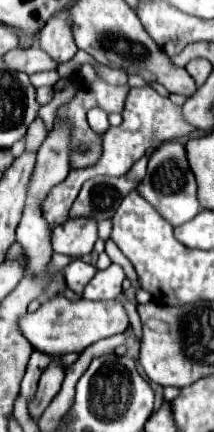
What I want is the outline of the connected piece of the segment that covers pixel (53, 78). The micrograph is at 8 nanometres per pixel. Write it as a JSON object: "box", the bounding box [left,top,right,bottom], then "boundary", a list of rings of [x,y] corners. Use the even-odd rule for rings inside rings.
{"box":[30,69,58,87],"boundary":[[[54,69],[54,71],[42,71],[42,73],[34,73],[34,75],[30,75],[30,81],[32,83],[36,83],[36,87],[44,87],[44,85],[50,85],[50,87],[54,87],[56,83],[58,83],[58,71]]]}

